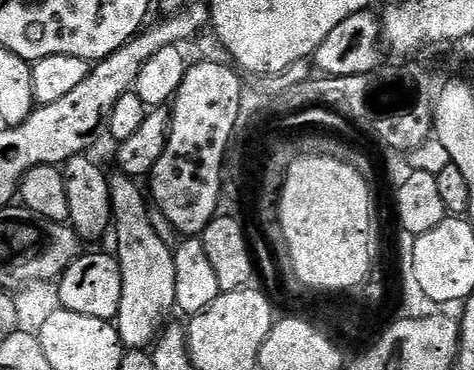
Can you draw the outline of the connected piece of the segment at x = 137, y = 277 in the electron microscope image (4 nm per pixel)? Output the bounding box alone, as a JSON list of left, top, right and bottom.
[109,171,176,350]

